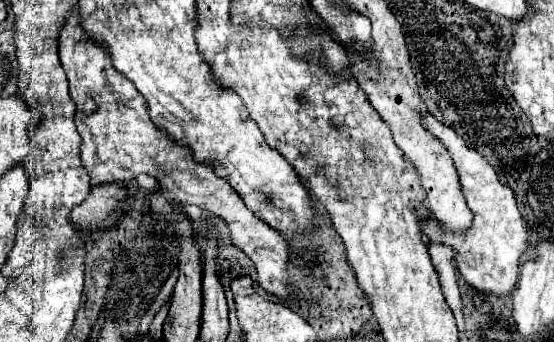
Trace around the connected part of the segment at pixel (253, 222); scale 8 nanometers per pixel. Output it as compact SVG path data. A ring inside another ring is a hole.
M72 16L68 22L70 24L66 26L66 30L60 36L60 62L62 62L62 68L70 82L70 96L76 104L74 122L76 122L78 134L82 136L80 158L82 158L82 166L90 174L92 186L106 184L106 182L130 182L140 172L154 176L156 182L160 184L162 194L168 200L172 198L174 202L180 202L180 204L196 204L198 208L210 212L212 216L220 216L226 222L226 226L230 228L230 242L234 246L238 246L240 250L244 250L244 254L254 262L254 266L258 270L258 284L266 292L282 296L283 289L285 290L283 286L289 285L285 278L286 258L288 258L287 242L274 228L270 228L252 210L246 208L244 200L236 194L236 190L230 186L230 182L226 178L218 178L214 174L212 164L208 166L208 162L194 162L188 148L178 146L178 142L174 142L174 138L170 138L162 128L158 128L158 126L154 126L154 122L150 122L150 116L146 110L146 100L142 98L142 94L138 94L138 90L130 84L128 78L124 78L118 70L114 70L112 58L104 50L104 46L88 42L78 16Z

